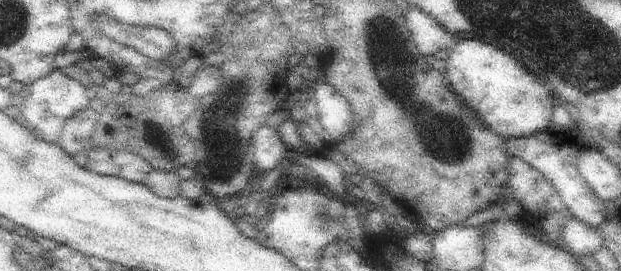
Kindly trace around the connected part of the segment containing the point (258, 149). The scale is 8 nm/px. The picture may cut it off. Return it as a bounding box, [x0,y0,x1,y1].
[250,124,289,172]

